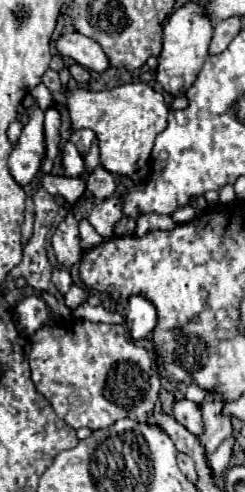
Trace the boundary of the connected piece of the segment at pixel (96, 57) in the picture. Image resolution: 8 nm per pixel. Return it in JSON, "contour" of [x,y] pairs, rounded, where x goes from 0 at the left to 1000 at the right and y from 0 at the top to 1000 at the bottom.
{"contour":[[[327,65],[253,69],[229,81],[229,102],[237,102],[245,114],[294,118],[302,126],[318,126],[327,134],[343,134],[359,142],[424,146],[449,134],[449,126],[433,118],[433,110],[416,106],[416,98],[384,81],[335,73]]]}

